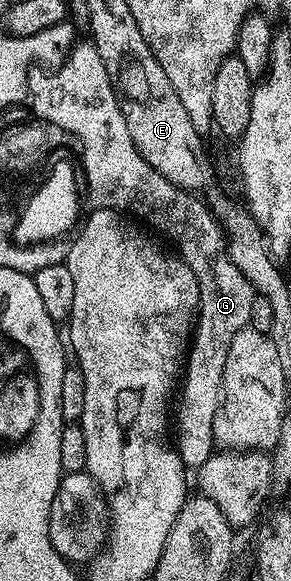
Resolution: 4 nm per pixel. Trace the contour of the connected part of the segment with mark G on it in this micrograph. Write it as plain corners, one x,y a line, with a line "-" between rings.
90,41
77,42
55,69
33,66
28,73
26,95
30,103
32,99
31,114
35,118
45,119
53,128
65,127
80,142
84,150
82,179
85,184
88,182
87,206
89,203
92,209
105,207
125,212
137,220
145,219
140,221
149,228
157,227
166,238
172,239
171,246
194,269
194,277
198,277
200,310
182,371
184,396
180,399
180,412
174,415
175,426
176,423
180,426
180,436
174,439
176,452
185,468
198,469
214,454
212,426
220,410
226,357
236,334
249,326
250,305
257,294
242,275
242,269
234,265
224,228
211,206
203,203
199,194
174,186
138,153
95,45

